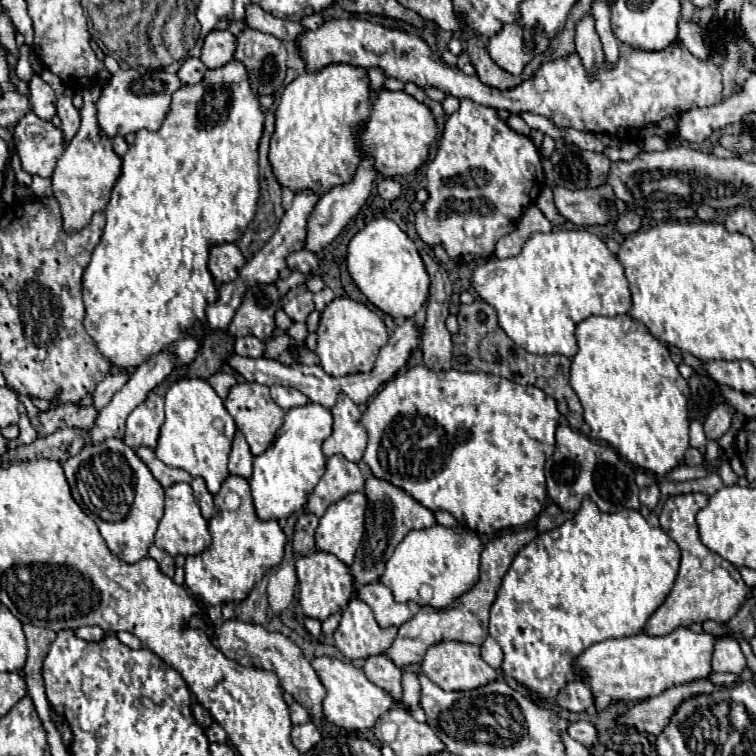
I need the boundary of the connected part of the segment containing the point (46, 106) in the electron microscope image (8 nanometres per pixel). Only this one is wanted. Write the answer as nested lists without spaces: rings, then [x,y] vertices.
[[[33,75],[29,83],[29,93],[31,93],[31,107],[41,119],[51,119],[55,115],[55,93],[53,89],[39,77]]]

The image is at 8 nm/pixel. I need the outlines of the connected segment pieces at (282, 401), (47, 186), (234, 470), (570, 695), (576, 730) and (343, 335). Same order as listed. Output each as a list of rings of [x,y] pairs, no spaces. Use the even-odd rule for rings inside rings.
[[[271,385],[271,397],[283,411],[289,411],[293,407],[303,407],[309,403],[309,399],[301,391],[283,385]]]
[[[37,175],[33,176],[30,188],[38,197],[52,196],[52,183],[50,178],[43,178]]]
[[[237,431],[235,441],[233,441],[233,449],[229,455],[229,473],[243,477],[243,479],[249,479],[251,471],[253,471],[251,465],[253,465],[253,455],[249,451],[249,445],[243,439],[243,435]]]
[[[571,681],[571,683],[567,683],[567,687],[563,687],[563,691],[559,691],[557,703],[559,703],[559,707],[563,707],[567,711],[581,713],[587,707],[591,707],[595,703],[595,699],[593,699],[591,689],[585,683]]]
[[[575,721],[567,727],[569,737],[573,737],[575,741],[579,741],[585,747],[593,747],[599,743],[599,733],[597,729],[589,723],[589,721]]]
[[[335,297],[323,311],[317,329],[317,355],[321,367],[329,375],[349,375],[349,373],[369,373],[375,367],[379,349],[387,345],[387,327],[377,313],[369,311],[363,303],[349,297]]]

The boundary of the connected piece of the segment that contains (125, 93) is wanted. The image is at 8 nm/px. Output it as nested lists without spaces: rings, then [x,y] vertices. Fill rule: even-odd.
[[[119,69],[103,87],[103,93],[97,101],[97,117],[103,135],[115,137],[135,133],[139,129],[161,129],[163,119],[171,109],[171,95],[181,87],[183,83],[175,73],[149,71],[147,75],[143,75],[137,69]]]

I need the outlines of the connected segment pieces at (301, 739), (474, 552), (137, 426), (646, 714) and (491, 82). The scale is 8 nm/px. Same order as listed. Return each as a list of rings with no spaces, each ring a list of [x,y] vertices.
[[[307,721],[303,725],[295,725],[291,731],[291,741],[301,753],[307,753],[319,739],[321,739],[321,735],[311,721]]]
[[[433,525],[429,529],[409,531],[385,563],[379,583],[387,585],[399,603],[415,601],[419,605],[443,609],[477,583],[481,551],[479,535],[465,527],[447,529],[443,525]]]
[[[151,393],[145,403],[135,407],[133,413],[127,417],[127,431],[123,435],[123,441],[133,449],[141,445],[155,449],[163,421],[163,399]]]
[[[699,679],[699,681],[691,681],[687,685],[677,685],[671,687],[667,691],[663,691],[657,697],[651,697],[647,701],[641,701],[637,705],[633,705],[629,709],[627,715],[623,715],[619,721],[623,725],[631,725],[637,731],[645,731],[651,735],[659,735],[671,721],[673,713],[677,711],[677,707],[695,697],[695,695],[709,695],[715,693],[717,689],[721,689],[723,685],[717,685],[709,679]]]
[[[469,37],[467,41],[467,53],[471,57],[473,67],[477,69],[477,77],[487,83],[489,87],[497,87],[497,89],[513,89],[517,85],[521,85],[523,81],[527,81],[535,71],[537,71],[537,63],[529,63],[525,67],[525,71],[521,75],[511,75],[507,71],[503,71],[489,55],[485,49],[485,43],[479,37]]]

